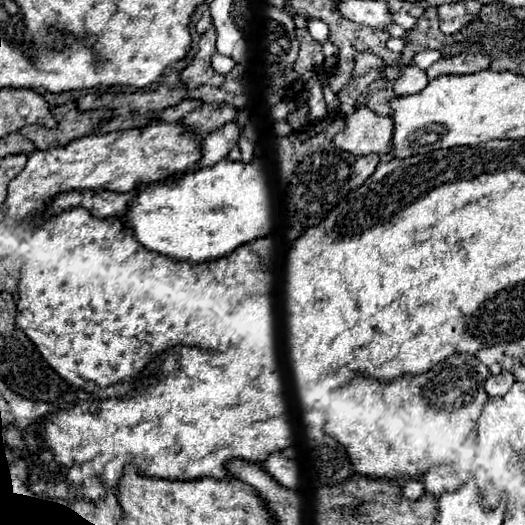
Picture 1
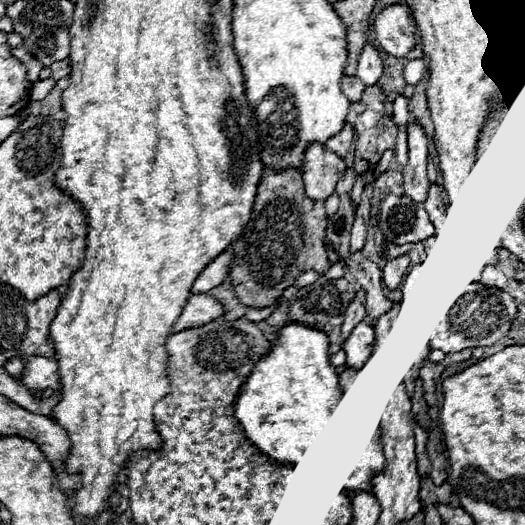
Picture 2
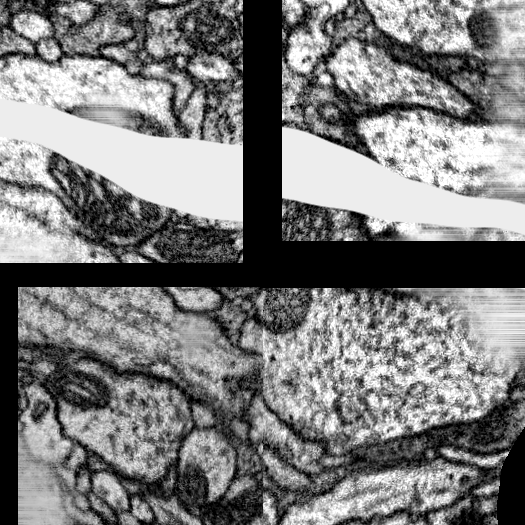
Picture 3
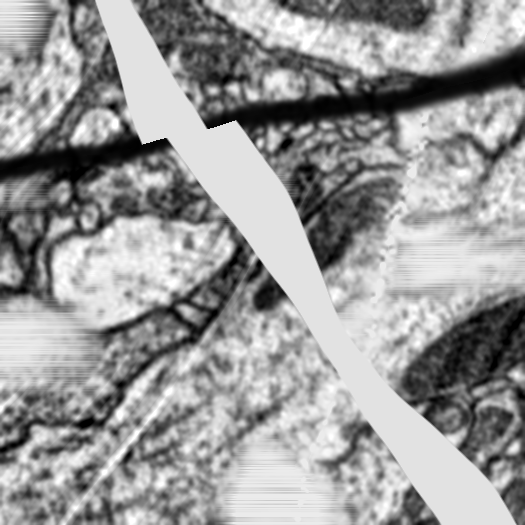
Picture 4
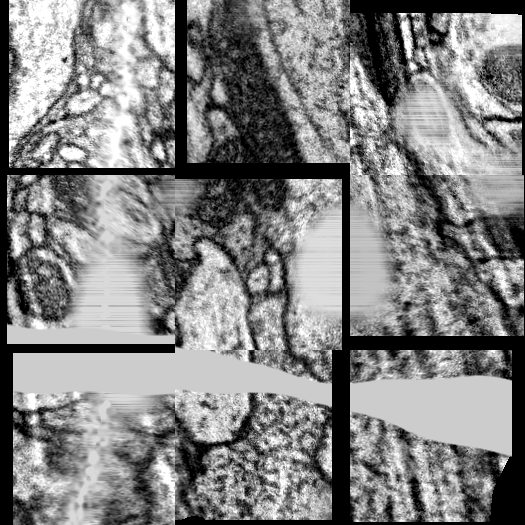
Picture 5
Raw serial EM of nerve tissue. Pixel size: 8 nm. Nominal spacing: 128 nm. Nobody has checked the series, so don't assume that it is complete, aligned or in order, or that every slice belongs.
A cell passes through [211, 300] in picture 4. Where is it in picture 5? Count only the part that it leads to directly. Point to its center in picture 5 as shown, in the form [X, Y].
[258, 278]

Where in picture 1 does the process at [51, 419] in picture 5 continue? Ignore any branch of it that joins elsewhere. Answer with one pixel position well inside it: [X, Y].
[200, 71]

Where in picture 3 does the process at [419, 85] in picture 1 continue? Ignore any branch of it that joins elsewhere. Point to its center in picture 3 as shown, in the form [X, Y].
[47, 51]

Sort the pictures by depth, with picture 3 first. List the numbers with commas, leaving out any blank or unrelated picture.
3, 2, 1, 5, 4

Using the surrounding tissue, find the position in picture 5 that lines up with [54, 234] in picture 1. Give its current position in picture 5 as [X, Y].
[209, 513]

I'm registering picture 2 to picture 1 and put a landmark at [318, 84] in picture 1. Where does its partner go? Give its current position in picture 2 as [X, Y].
[357, 184]

